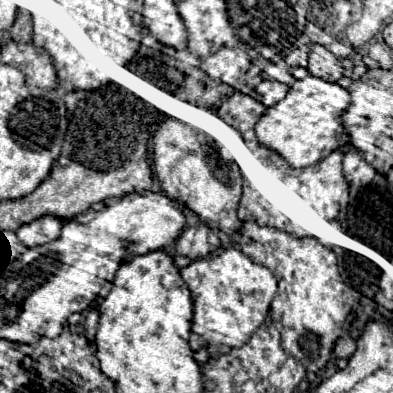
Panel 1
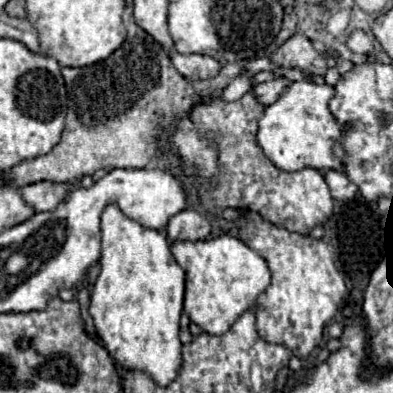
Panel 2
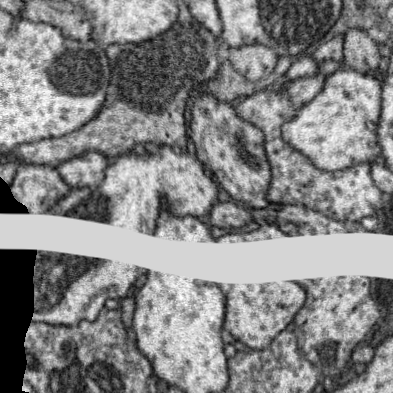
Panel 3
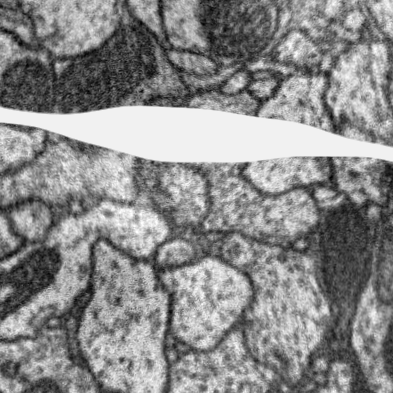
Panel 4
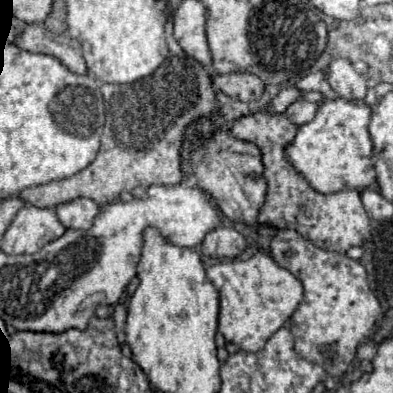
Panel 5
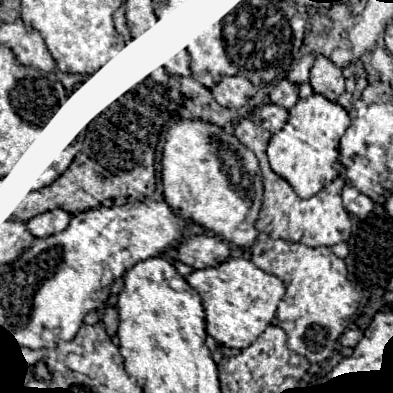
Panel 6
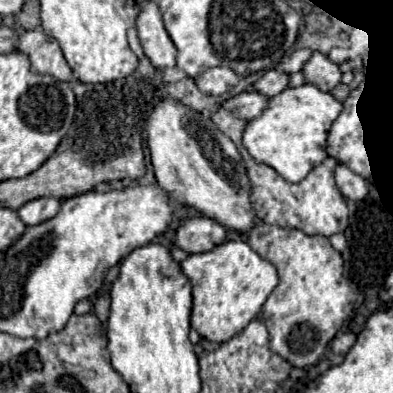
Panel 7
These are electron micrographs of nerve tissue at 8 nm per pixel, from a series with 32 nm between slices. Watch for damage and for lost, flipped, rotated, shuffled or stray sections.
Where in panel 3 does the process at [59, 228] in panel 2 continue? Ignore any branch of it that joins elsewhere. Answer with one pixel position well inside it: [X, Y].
[100, 265]

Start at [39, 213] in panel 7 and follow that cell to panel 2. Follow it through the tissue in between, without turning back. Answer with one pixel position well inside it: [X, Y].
[47, 195]

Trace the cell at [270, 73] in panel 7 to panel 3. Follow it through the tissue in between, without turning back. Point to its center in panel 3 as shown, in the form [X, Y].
[303, 67]

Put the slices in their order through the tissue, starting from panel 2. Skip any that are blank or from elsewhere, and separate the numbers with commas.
2, 4, 5, 3, 1, 6, 7

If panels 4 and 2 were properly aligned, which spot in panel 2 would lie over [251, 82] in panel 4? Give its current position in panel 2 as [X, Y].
[255, 83]

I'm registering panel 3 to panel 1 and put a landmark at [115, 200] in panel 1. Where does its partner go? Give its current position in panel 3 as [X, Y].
[154, 147]

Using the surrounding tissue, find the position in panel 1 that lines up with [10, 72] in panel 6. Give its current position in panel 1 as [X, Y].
[13, 94]

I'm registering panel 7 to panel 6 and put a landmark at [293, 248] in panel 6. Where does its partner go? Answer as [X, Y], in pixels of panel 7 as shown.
[290, 234]

